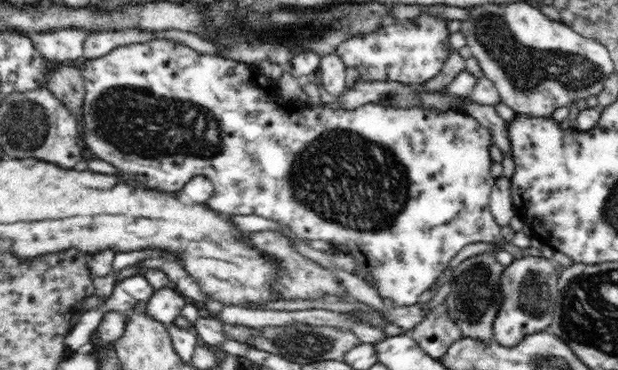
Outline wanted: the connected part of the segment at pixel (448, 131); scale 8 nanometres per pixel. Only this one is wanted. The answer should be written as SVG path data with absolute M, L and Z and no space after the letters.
M152 39L114 48L108 54L93 59L83 59L78 63L83 76L85 97L81 120L84 122L84 142L97 159L116 166L118 172L132 176L134 180L146 184L148 188L158 188L162 192L176 192L192 180L194 176L205 176L212 182L213 194L206 205L224 216L232 214L256 214L288 226L297 238L302 240L325 240L338 244L346 254L354 256L358 276L365 282L372 281L381 298L388 298L397 307L419 303L423 292L440 278L448 264L464 246L476 242L502 243L502 227L495 221L489 210L490 193L494 178L490 175L490 142L493 140L490 129L482 126L475 118L458 111L439 112L412 106L412 108L392 108L386 104L364 104L360 108L346 109L330 101L328 105L303 106L283 98L277 81L263 75L256 68L236 62L224 56L206 55L175 43L172 39Z

